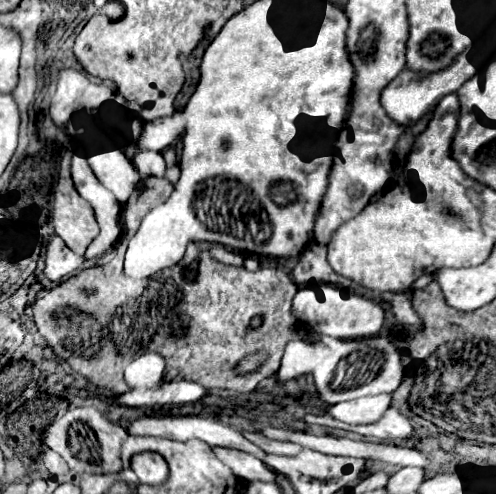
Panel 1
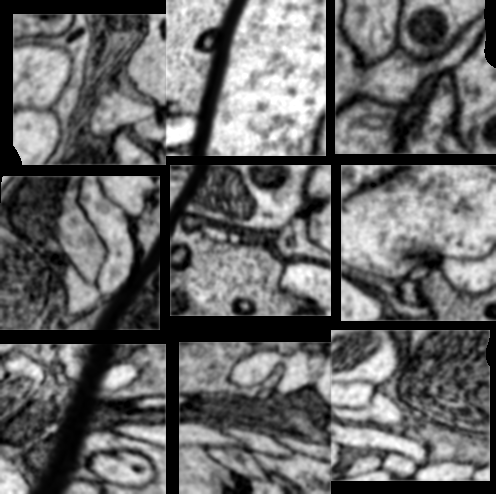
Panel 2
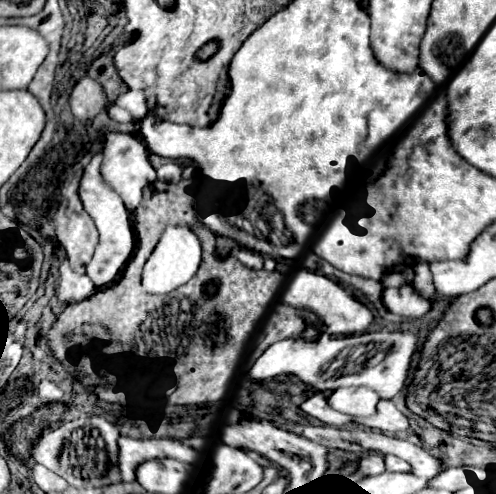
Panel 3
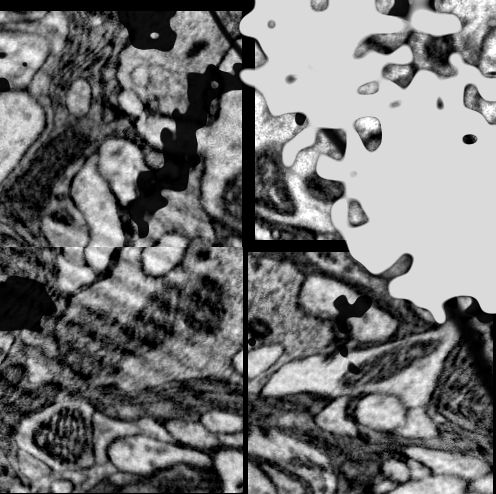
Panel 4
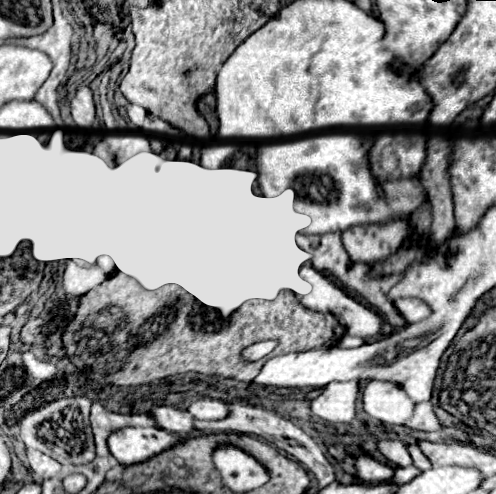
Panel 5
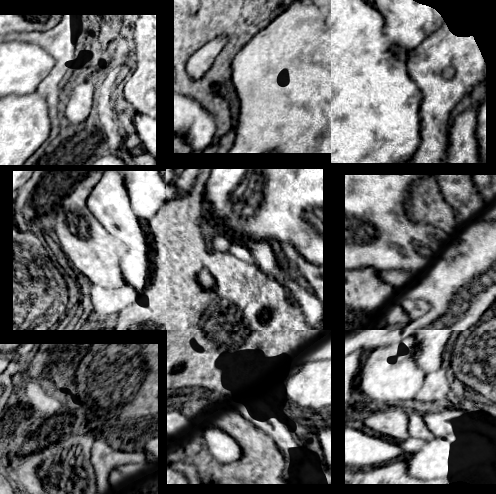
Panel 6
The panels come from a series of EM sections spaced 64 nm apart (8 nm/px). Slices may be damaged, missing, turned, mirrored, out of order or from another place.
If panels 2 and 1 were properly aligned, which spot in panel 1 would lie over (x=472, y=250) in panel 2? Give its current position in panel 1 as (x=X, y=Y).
(x=466, y=261)

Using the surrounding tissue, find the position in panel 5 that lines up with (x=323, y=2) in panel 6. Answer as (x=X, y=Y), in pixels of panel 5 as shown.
(x=302, y=21)

